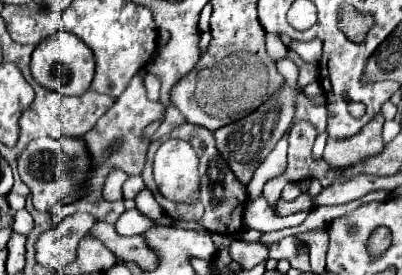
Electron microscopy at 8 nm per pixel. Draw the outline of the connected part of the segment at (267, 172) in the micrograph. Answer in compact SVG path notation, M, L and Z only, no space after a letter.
M282 136L282 138L278 140L276 148L268 154L268 158L256 168L256 172L254 172L254 176L252 176L250 184L248 184L250 200L256 198L256 196L262 192L264 184L266 184L270 178L280 176L280 174L286 170L286 152L288 152L288 148L286 148L286 138Z

